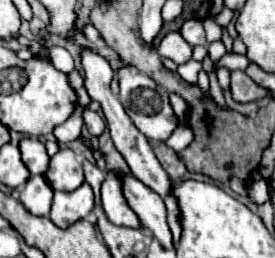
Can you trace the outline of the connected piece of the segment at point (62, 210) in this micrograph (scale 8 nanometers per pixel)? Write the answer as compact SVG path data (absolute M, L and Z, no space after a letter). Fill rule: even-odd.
M82 183L78 189L64 193L64 191L54 191L54 201L52 201L52 211L50 219L58 227L68 227L80 219L86 219L88 213L94 207L94 195L88 183Z

